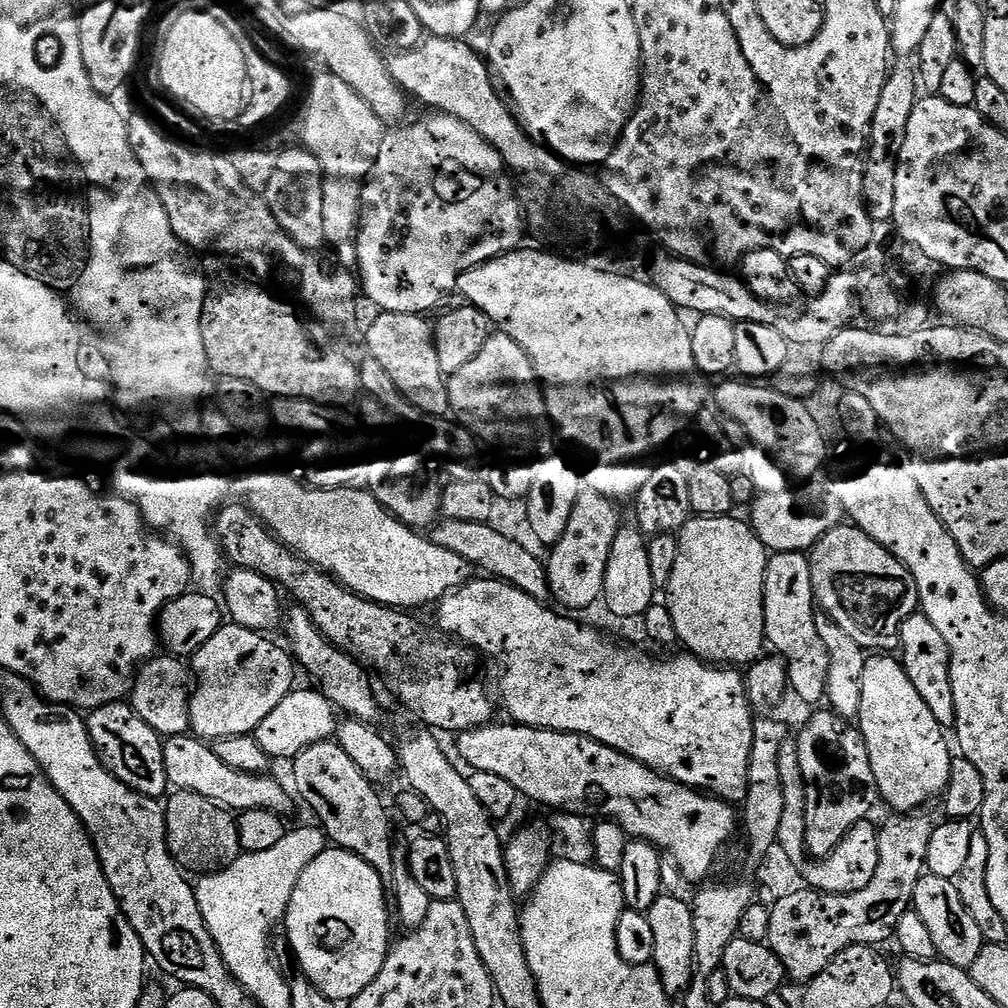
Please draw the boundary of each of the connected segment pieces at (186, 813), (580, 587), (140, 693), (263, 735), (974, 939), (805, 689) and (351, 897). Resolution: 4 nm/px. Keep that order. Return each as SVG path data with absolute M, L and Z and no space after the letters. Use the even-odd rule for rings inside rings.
M173 791L164 802L164 821L167 828L167 848L175 860L177 867L209 875L220 871L242 854L241 843L235 815L225 808L218 807L211 800L202 798L192 791Z
M581 491L578 502L570 514L570 522L566 522L566 530L562 538L556 544L551 545L549 556L546 556L548 569L548 590L551 599L561 604L561 609L572 614L580 614L583 608L588 608L592 603L599 601L604 594L604 579L606 578L606 566L610 558L610 550L614 546L614 538L622 531L620 524L620 512L615 503L597 492Z
M167 654L157 655L137 671L132 681L130 703L133 710L161 737L183 736L189 731L190 702L194 677L192 669L183 659Z
M308 686L297 687L286 698L282 698L282 702L278 702L278 706L274 706L266 718L262 718L254 735L258 746L262 746L264 753L273 761L284 759L285 762L291 762L302 750L331 741L335 737L338 727L336 716L337 709L321 692Z
M924 874L914 890L911 907L926 925L926 930L936 947L937 957L959 968L971 969L974 958L978 958L985 942L982 930L978 930L978 925L974 923L974 918L970 918L966 906L962 906L956 881Z
M777 552L766 566L764 635L771 650L787 665L787 687L804 704L816 704L828 694L830 654L818 638L818 608L812 589L811 562L802 552Z
M329 846L325 848L322 854L318 854L318 858L314 858L314 862L310 862L310 866L306 866L306 870L302 870L302 878L298 878L298 886L294 886L294 894L290 894L290 906L288 913L283 918L282 928L288 931L286 939L289 949L304 976L310 978L310 982L314 986L318 986L318 990L322 990L322 994L326 994L331 1000L347 1002L353 1000L358 994L362 994L362 990L366 990L366 986L370 986L370 982L374 982L374 978L378 978L378 974L386 962L390 947L388 912L390 916L390 904L386 899L386 884L385 881L381 880L379 874L369 864L362 862L362 858L358 858L353 852L348 852L344 848Z

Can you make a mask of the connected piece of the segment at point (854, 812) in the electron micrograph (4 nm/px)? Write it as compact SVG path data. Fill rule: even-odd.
M823 710L824 712L816 712L804 725L800 728L800 733L795 733L794 743L796 745L796 753L798 754L798 766L802 766L802 778L804 779L804 797L806 798L806 810L804 811L804 846L807 855L812 858L823 858L833 852L839 846L846 834L854 826L858 826L862 821L869 819L873 814L872 807L878 804L878 793L876 791L876 783L874 782L874 770L870 766L870 754L864 745L864 738L860 735L855 727L845 726L840 717L831 710Z

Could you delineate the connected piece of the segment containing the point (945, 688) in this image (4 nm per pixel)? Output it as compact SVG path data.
M917 614L906 618L900 627L900 643L898 645L898 656L906 670L906 678L910 678L914 690L918 690L922 702L934 718L946 730L951 729L956 722L954 714L954 686L950 682L950 646L942 638L942 633L923 614Z

